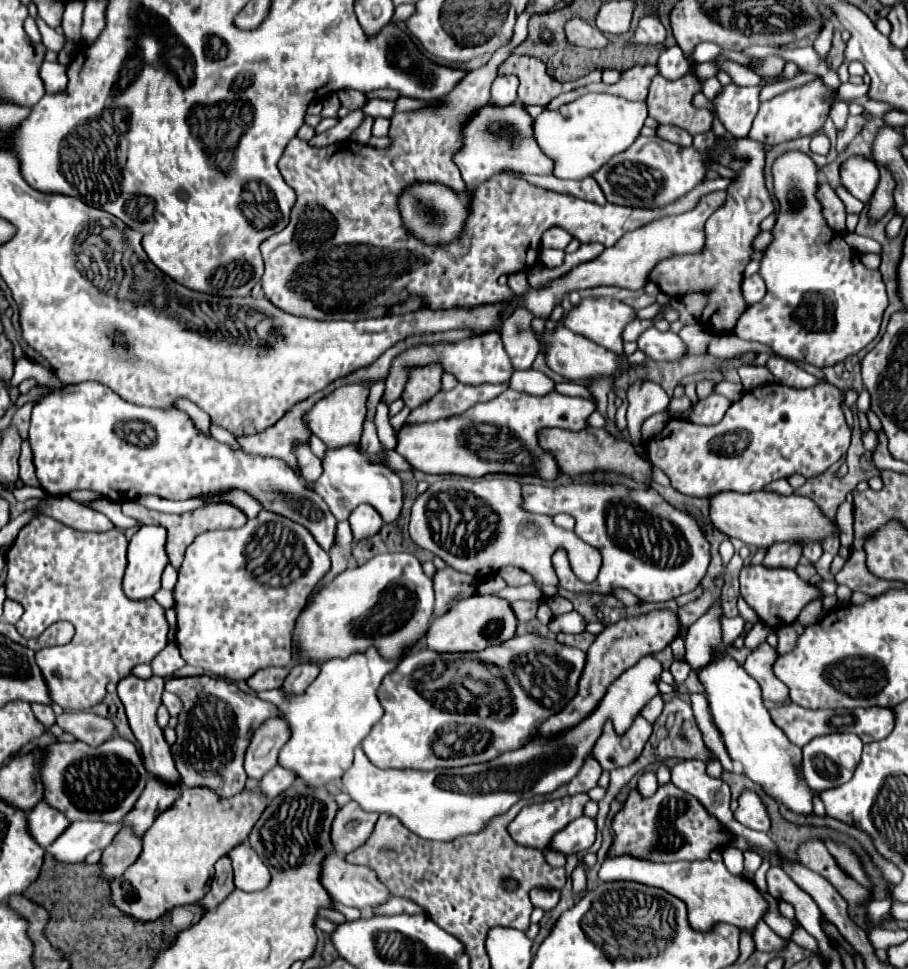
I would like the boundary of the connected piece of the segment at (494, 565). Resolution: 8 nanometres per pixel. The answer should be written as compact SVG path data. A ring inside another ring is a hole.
M442 479L432 483L422 495L418 495L412 505L410 535L414 543L418 543L422 549L432 551L456 571L480 577L492 575L506 565L514 565L534 575L540 585L558 585L550 561L552 553L564 545L580 543L580 538L575 533L556 527L552 523L552 517L524 513L524 509L520 507L520 483L514 479Z

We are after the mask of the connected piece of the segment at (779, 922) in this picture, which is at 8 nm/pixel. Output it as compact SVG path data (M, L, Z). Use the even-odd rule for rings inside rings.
M764 895L766 899L768 899L768 903L770 903L770 909L768 909L768 915L764 917L764 921L766 921L766 925L774 931L774 933L778 933L780 937L784 937L784 939L788 939L790 935L792 935L792 931L796 929L796 925L798 925L798 921L790 921L790 919L786 919L786 917L782 917L780 913L778 913L778 901L776 899L772 899L770 895Z

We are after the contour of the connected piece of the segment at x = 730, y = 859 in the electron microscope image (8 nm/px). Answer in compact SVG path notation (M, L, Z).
M726 847L726 849L722 851L722 855L724 855L724 865L728 867L728 871L730 871L730 873L740 875L740 873L744 871L744 867L742 867L744 857L740 855L740 851L736 851L734 847Z

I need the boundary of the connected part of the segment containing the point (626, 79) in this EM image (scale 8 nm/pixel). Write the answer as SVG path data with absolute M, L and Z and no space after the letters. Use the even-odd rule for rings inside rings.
M644 65L644 67L632 67L628 71L622 73L622 79L614 85L606 85L606 83L590 83L586 87L580 87L580 89L574 89L570 93L562 93L558 95L548 107L552 105L562 105L562 103L568 103L568 101L574 101L578 97L582 97L584 93L612 93L612 95L618 95L618 97L626 97L626 99L632 99L632 101L644 101L646 95L648 95L648 87L650 87L650 81L652 77L658 75L658 65Z

